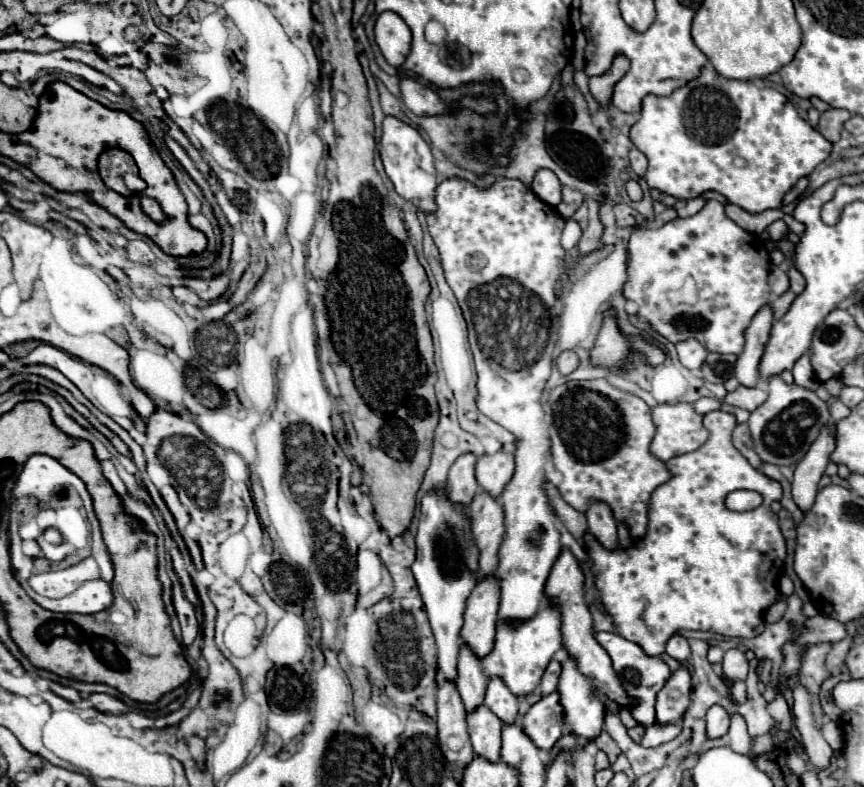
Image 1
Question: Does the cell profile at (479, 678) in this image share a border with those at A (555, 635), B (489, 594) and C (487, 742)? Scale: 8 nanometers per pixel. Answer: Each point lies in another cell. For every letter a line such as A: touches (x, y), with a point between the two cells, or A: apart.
A: touches (483, 669)
B: touches (471, 649)
C: touches (475, 707)

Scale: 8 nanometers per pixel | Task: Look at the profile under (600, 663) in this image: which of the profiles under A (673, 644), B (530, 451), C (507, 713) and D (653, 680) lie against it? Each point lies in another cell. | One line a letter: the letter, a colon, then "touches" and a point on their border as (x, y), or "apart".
A: apart
B: touches (549, 573)
C: apart
D: touches (615, 671)

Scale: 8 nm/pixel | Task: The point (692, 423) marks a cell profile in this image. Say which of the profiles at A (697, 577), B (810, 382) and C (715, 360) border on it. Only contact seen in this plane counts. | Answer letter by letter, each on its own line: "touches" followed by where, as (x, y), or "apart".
A: touches (696, 448)
B: apart
C: apart

